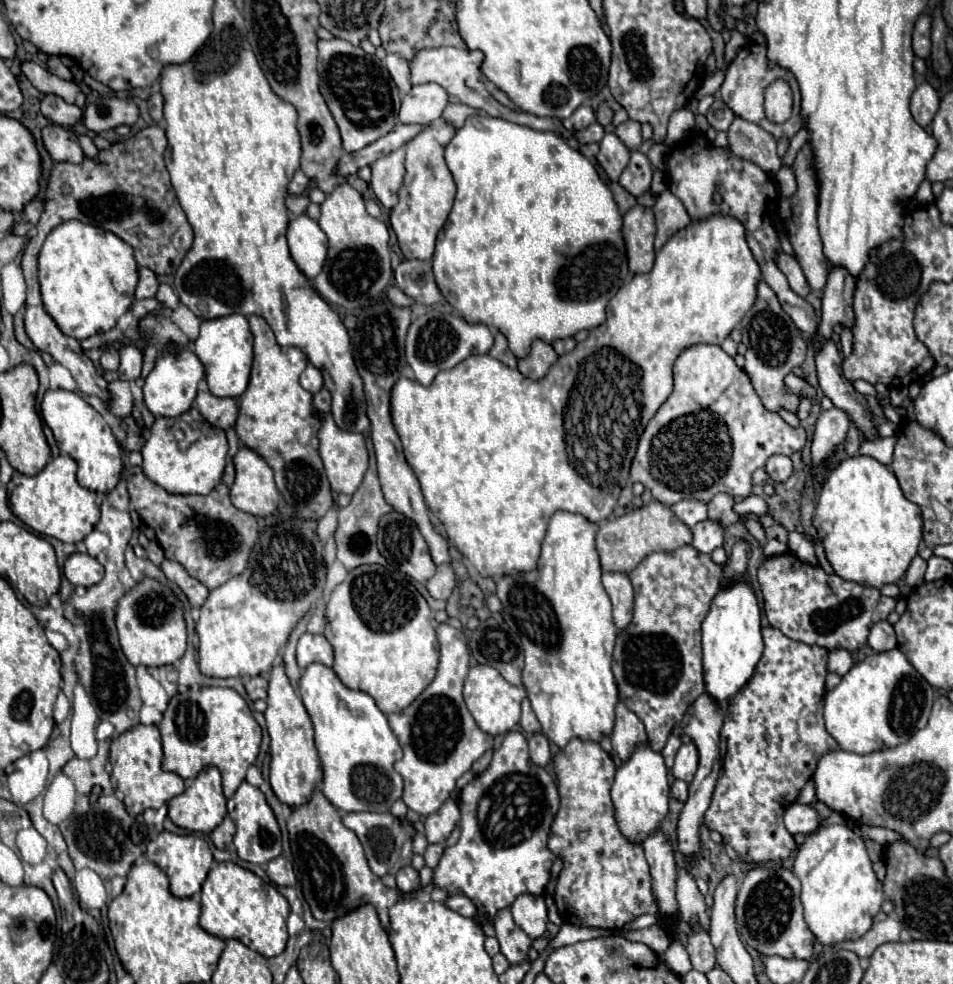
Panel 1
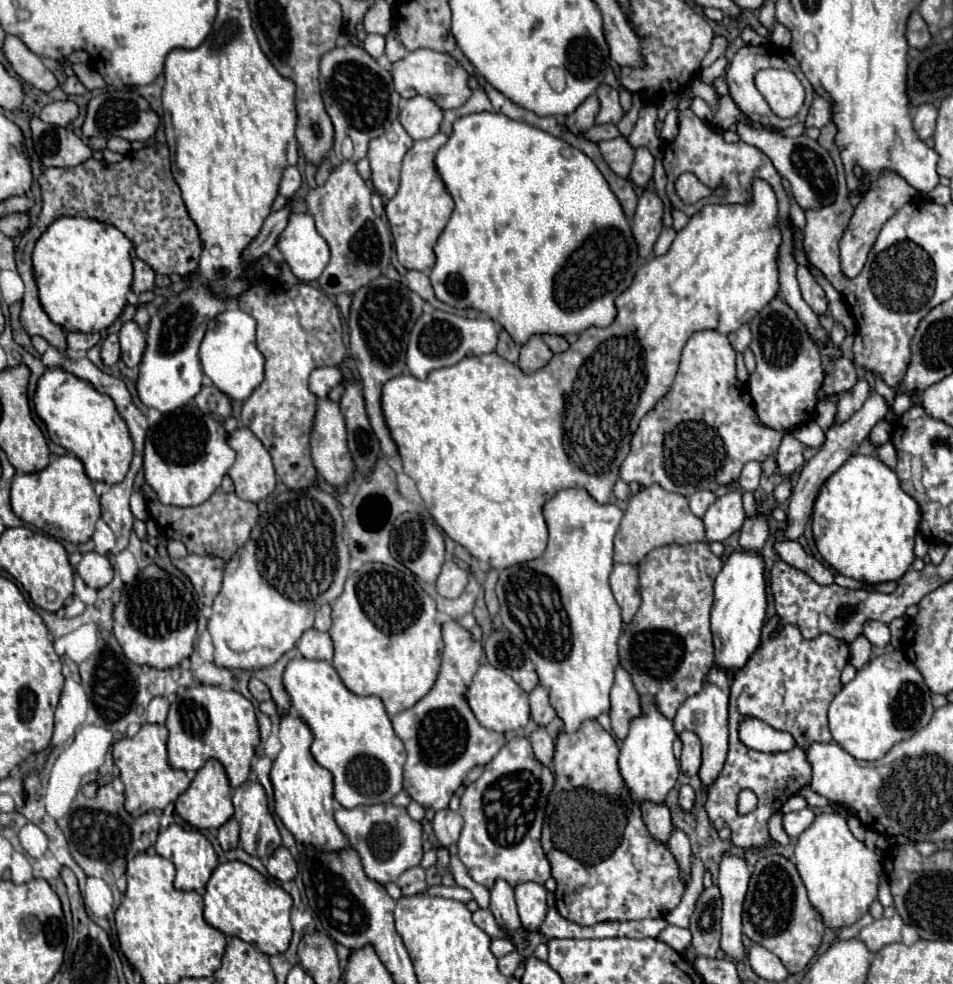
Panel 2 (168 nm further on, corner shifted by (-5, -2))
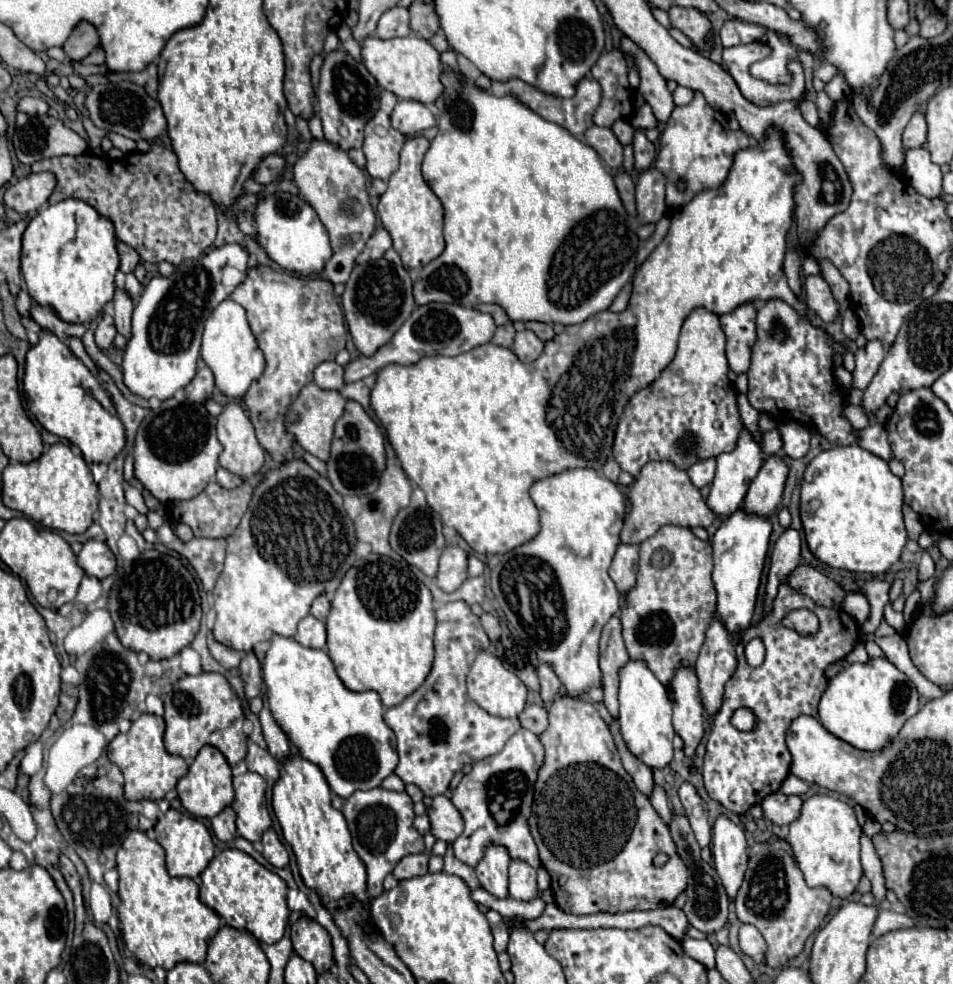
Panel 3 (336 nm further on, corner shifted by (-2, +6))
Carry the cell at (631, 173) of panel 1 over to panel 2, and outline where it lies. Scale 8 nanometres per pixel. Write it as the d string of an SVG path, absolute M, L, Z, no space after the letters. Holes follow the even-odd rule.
M637 147L635 149L635 163L631 167L631 181L633 185L645 189L653 177L653 155L649 153L647 147Z

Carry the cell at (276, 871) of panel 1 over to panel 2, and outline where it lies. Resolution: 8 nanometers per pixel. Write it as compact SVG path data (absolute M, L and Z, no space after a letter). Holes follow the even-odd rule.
M281 845L267 861L267 871L279 881L293 881L297 875L297 863L291 853Z

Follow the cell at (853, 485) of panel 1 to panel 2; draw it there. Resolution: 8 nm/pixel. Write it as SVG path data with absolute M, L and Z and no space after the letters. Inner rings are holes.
M855 453L821 487L813 509L813 535L819 553L837 573L877 585L887 581L899 581L911 567L915 559L913 545L919 531L919 521L919 505L901 489L895 471L889 469L883 461L879 461L875 455Z

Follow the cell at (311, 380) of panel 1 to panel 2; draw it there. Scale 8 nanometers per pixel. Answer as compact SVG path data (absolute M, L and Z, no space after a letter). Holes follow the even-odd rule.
M317 367L311 377L309 377L309 389L315 393L319 399L325 399L327 393L339 385L343 379L341 371L337 367Z

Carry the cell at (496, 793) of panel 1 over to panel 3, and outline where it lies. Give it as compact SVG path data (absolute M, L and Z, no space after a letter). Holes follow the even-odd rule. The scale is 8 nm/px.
M518 729L504 745L504 749L492 757L474 763L472 771L462 777L454 789L452 803L464 819L464 833L454 841L454 855L466 865L474 867L490 841L498 841L510 851L512 859L522 859L532 867L540 867L538 849L528 829L528 817L532 809L534 783L538 769L544 763L544 749L538 739L528 729Z

